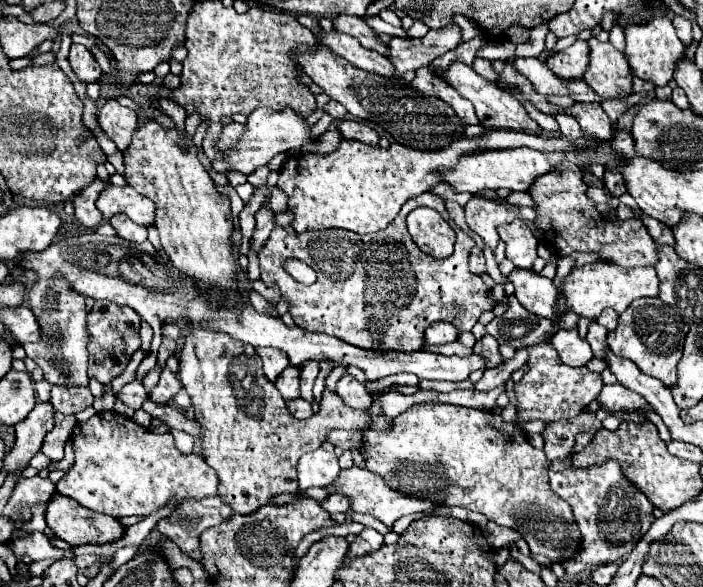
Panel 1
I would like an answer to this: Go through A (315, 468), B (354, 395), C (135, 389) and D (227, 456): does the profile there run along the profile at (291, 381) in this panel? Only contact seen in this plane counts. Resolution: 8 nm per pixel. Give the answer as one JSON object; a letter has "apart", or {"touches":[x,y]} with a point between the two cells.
{"A":"apart","B":"apart","C":"apart","D":{"touches":[279,392]}}

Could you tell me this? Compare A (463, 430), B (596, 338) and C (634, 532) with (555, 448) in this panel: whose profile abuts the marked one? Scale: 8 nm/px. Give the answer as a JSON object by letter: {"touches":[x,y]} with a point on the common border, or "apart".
{"A":{"touches":[546,455]},"B":"apart","C":{"touches":[561,459]}}

